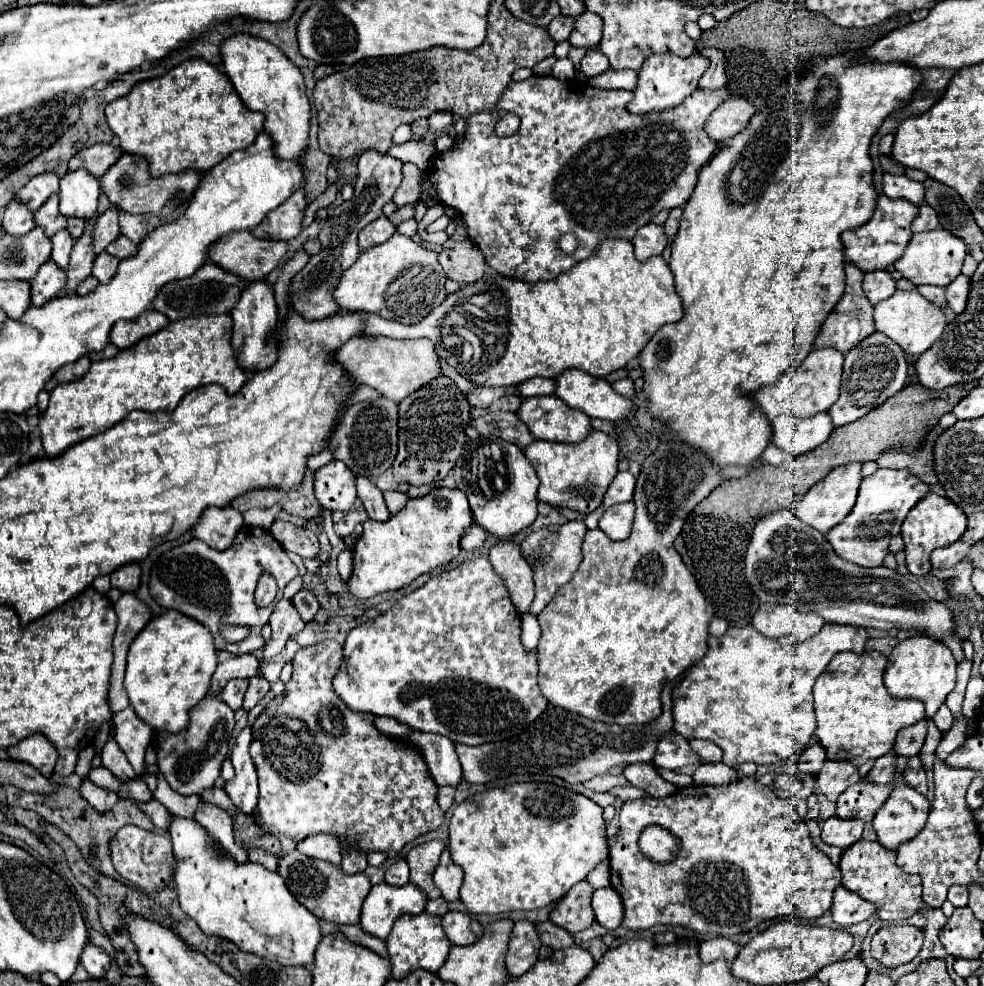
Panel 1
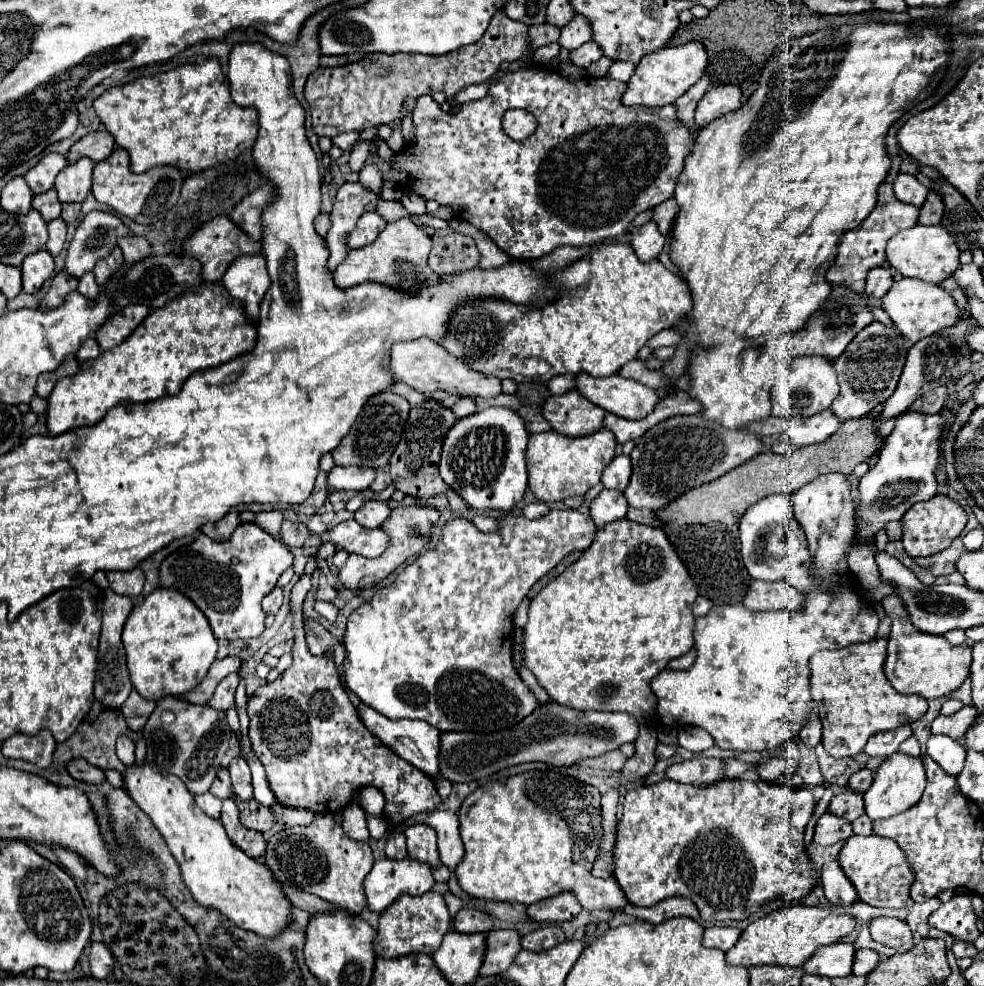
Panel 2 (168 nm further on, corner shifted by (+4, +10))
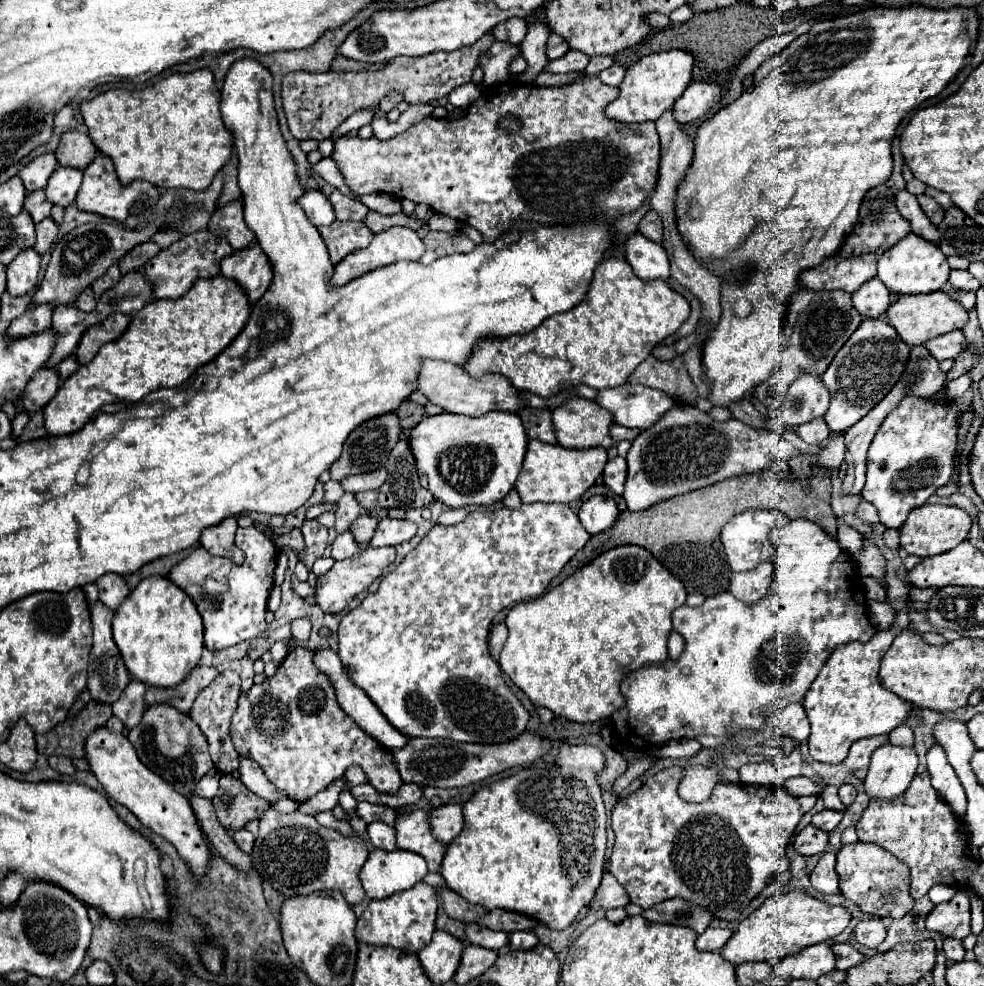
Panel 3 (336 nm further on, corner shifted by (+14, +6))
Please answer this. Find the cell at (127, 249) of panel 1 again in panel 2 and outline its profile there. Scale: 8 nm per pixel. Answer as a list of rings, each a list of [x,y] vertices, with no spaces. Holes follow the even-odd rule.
[[[123,236],[123,238],[117,240],[117,246],[123,250],[123,256],[125,256],[127,264],[139,262],[139,260],[143,260],[151,254],[149,242],[141,236]]]

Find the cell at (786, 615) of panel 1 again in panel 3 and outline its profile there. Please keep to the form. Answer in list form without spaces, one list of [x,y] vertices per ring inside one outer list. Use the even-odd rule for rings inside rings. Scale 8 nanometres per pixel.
[[[765,560],[753,568],[753,572],[733,572],[729,578],[729,590],[739,600],[751,604],[761,600],[771,584],[773,578],[773,562]]]

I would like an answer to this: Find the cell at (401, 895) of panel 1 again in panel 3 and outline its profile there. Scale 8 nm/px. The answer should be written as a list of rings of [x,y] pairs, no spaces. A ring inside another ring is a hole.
[[[375,848],[365,860],[359,878],[365,894],[373,900],[387,898],[395,892],[409,890],[427,874],[427,862],[423,856],[409,850],[381,850]]]

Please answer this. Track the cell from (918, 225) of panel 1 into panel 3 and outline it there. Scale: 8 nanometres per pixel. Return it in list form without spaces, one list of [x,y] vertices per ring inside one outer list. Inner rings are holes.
[[[921,194],[921,196],[917,196],[917,202],[921,204],[921,208],[923,208],[923,212],[929,216],[929,220],[933,220],[933,224],[941,224],[941,220],[943,220],[943,216],[945,216],[945,210],[943,210],[931,196]]]

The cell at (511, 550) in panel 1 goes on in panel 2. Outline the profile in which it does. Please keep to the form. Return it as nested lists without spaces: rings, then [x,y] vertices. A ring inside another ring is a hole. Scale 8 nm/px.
[[[473,516],[473,520],[471,520],[475,526],[477,526],[477,530],[481,530],[481,532],[485,532],[485,534],[495,534],[495,530],[499,530],[499,522],[497,522],[497,518],[491,518],[491,516]]]

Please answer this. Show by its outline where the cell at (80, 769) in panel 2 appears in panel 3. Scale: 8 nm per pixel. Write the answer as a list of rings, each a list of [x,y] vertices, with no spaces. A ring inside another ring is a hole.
[[[49,756],[47,762],[59,774],[75,774],[75,766],[71,764],[71,760],[67,756]]]

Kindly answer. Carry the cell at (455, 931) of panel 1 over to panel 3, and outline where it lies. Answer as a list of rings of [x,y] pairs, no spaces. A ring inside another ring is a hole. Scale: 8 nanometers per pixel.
[[[475,922],[467,924],[465,934],[467,934],[471,944],[481,946],[481,948],[489,948],[489,950],[503,950],[509,944],[507,932],[495,932],[495,930],[489,930],[489,928],[481,928]]]

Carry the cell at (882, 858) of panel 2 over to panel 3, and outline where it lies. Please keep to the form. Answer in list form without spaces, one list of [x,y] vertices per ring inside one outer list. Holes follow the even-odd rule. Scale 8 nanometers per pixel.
[[[857,842],[841,846],[837,854],[837,874],[839,874],[839,892],[851,902],[855,902],[869,916],[903,918],[913,908],[913,898],[909,894],[911,874],[907,864],[903,864],[877,844]]]

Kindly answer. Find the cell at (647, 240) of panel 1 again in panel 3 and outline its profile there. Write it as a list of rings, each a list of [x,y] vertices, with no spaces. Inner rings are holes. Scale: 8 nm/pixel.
[[[639,232],[627,238],[625,260],[641,280],[667,280],[671,276],[669,256],[665,248],[661,244],[645,240],[645,236],[641,236]]]

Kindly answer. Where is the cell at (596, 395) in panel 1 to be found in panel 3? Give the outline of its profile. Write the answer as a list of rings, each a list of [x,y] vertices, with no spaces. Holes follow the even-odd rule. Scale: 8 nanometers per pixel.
[[[625,384],[619,388],[601,390],[597,404],[613,412],[615,424],[639,430],[651,428],[667,410],[675,406],[673,398],[665,392],[641,384]]]

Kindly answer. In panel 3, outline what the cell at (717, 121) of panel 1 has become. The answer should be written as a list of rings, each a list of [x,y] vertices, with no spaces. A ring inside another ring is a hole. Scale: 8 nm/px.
[[[691,82],[673,104],[673,116],[679,124],[701,120],[713,106],[721,102],[719,84]]]

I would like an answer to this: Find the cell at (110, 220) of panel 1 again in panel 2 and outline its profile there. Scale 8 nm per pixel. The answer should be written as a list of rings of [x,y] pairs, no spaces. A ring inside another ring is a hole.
[[[103,210],[89,212],[73,234],[67,250],[65,270],[77,278],[83,276],[95,268],[97,260],[111,254],[119,236],[127,234],[131,234],[131,230],[125,228],[115,214]]]

